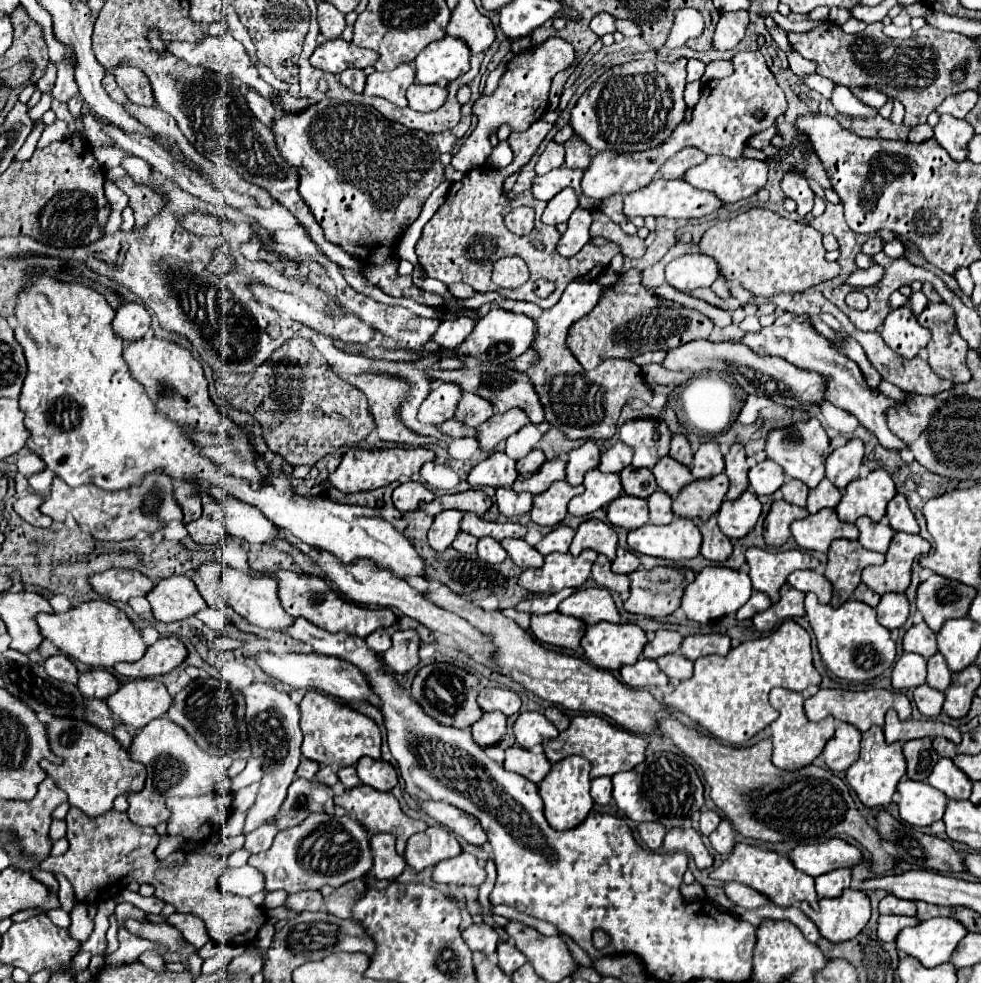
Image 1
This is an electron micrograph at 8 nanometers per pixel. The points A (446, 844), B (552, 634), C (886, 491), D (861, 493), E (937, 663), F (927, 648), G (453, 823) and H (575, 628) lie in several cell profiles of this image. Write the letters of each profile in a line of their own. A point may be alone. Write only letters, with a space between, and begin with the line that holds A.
A
B H
C D
E
F
G

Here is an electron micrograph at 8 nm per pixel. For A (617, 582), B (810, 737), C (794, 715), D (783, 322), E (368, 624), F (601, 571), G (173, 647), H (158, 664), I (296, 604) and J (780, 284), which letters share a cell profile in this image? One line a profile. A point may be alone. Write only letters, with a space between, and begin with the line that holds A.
A F
B C
D
E I
G H
J

